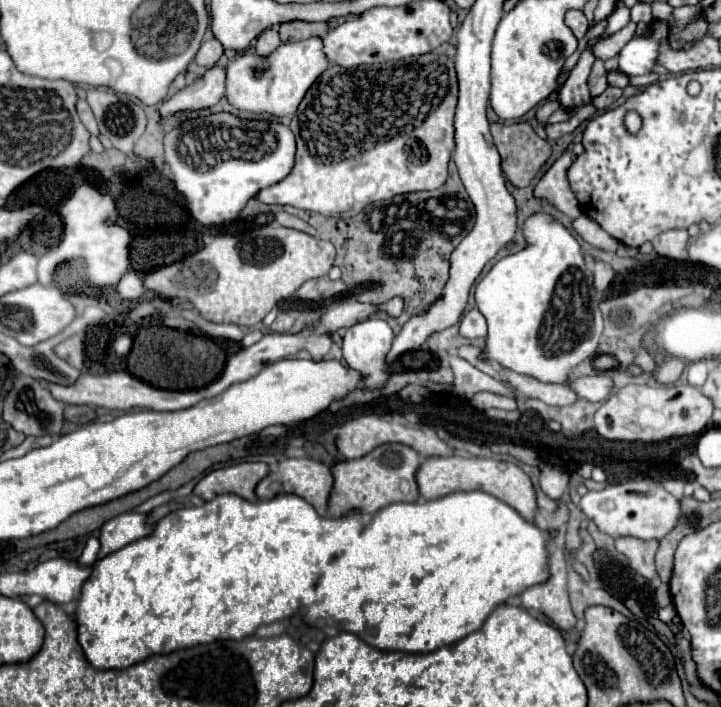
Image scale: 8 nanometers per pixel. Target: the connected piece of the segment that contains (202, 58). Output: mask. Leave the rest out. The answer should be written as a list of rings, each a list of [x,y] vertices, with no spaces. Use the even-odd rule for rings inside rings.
[[[208,37],[202,43],[202,47],[198,49],[198,53],[196,53],[196,63],[204,65],[204,67],[212,67],[212,65],[218,63],[218,59],[222,57],[222,53],[224,53],[222,43],[218,39],[214,39],[214,37]]]

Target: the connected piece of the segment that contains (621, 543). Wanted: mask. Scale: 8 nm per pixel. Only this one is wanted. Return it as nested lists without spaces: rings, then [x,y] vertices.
[[[618,537],[614,539],[616,549],[626,555],[630,567],[640,573],[646,579],[656,579],[656,565],[654,565],[654,555],[658,541],[642,541],[636,537]]]

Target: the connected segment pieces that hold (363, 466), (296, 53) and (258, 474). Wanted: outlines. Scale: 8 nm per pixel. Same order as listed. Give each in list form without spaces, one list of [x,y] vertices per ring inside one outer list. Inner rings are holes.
[[[386,443],[370,451],[368,455],[352,461],[338,461],[332,467],[334,473],[334,487],[328,497],[328,511],[334,517],[340,517],[352,509],[362,513],[376,513],[378,509],[400,503],[400,501],[416,501],[418,487],[416,487],[416,467],[420,465],[420,455],[402,443]]]
[[[320,37],[282,43],[268,57],[242,53],[234,57],[226,67],[226,99],[240,111],[292,117],[306,91],[326,69],[328,57],[324,55]]]
[[[262,461],[236,463],[230,467],[214,469],[196,483],[194,495],[208,501],[222,493],[234,493],[248,501],[256,501],[254,487],[260,479],[264,479],[264,475],[268,475],[268,465]]]

